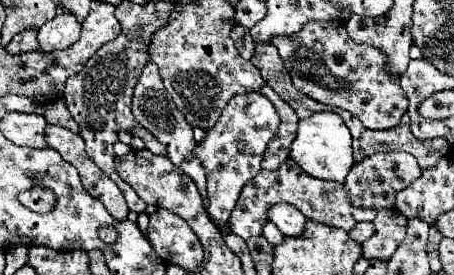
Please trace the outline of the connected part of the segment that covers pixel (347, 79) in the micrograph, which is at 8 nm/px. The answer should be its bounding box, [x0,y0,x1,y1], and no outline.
[271,21,409,129]

